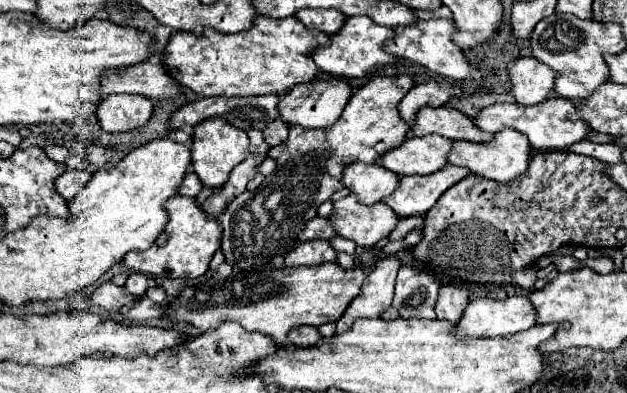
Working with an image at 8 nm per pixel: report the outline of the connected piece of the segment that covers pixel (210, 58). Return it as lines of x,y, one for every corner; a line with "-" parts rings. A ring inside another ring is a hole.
257,16
253,26
241,34
217,34
211,28
205,28
203,34
171,34
163,64
181,86
191,88
199,96
281,96
295,84
315,78
317,64
311,52
323,44
329,44
329,36
303,26
295,16
283,20

